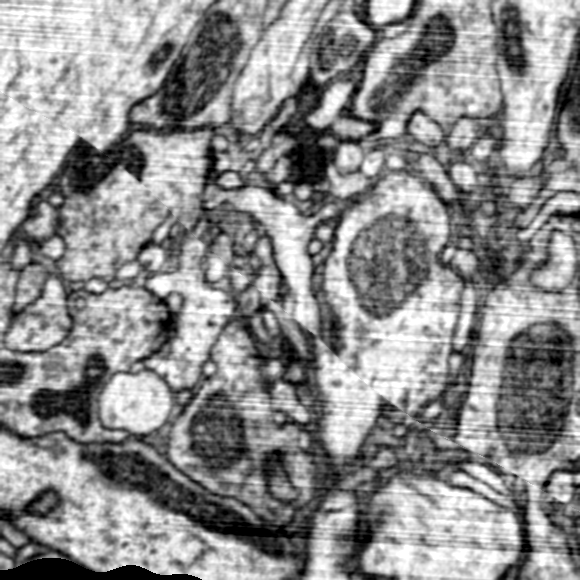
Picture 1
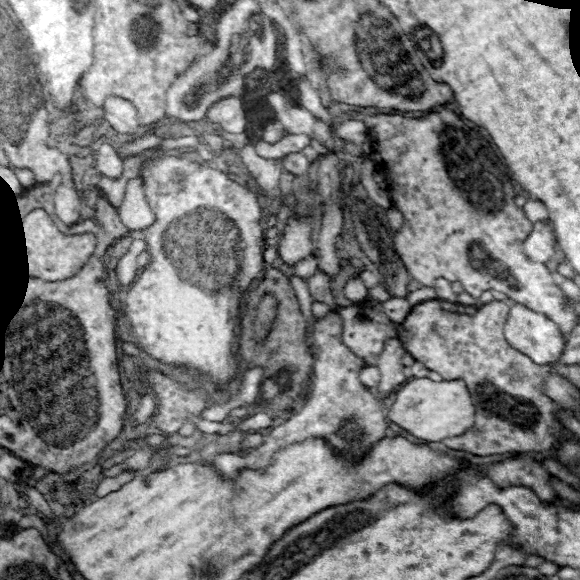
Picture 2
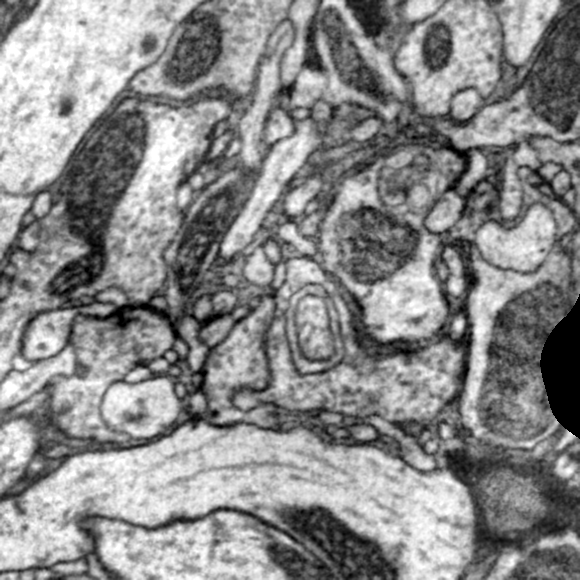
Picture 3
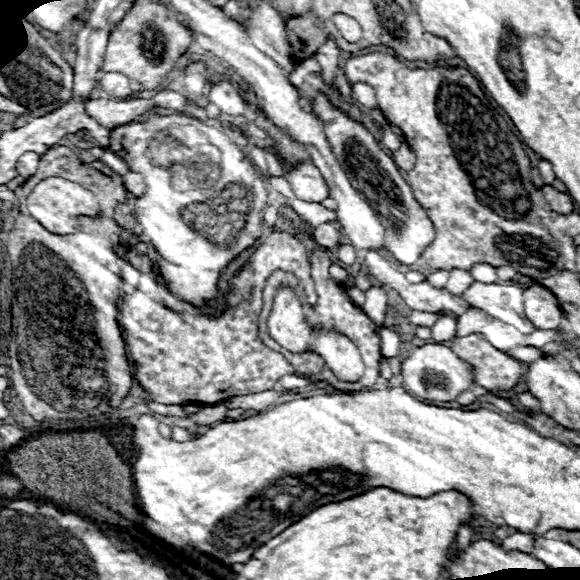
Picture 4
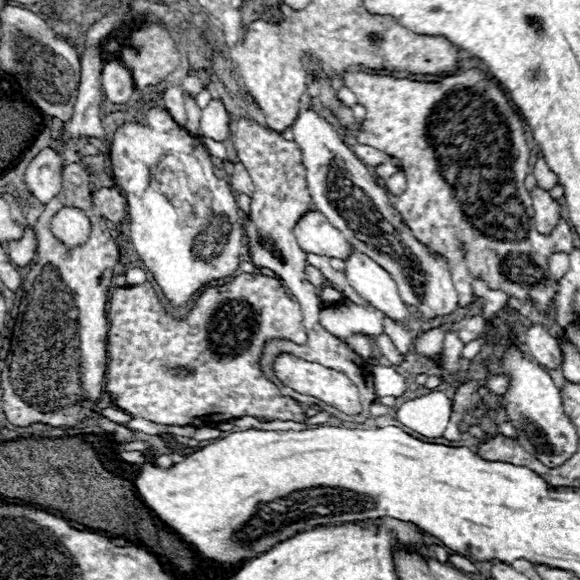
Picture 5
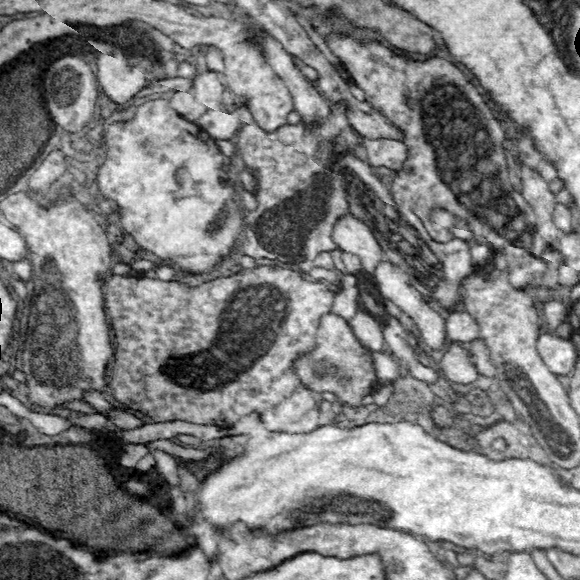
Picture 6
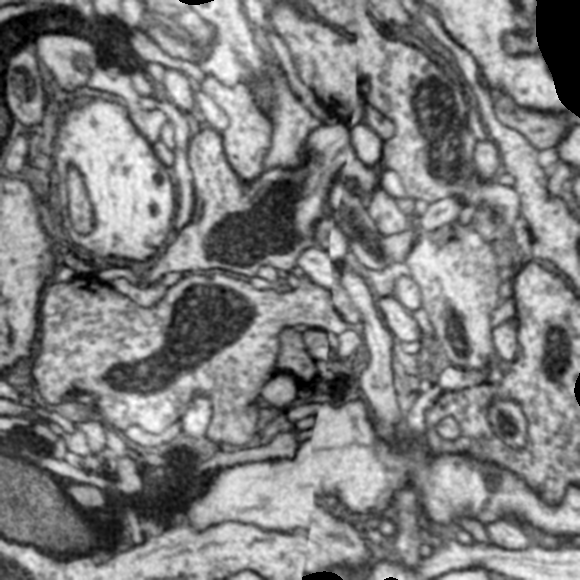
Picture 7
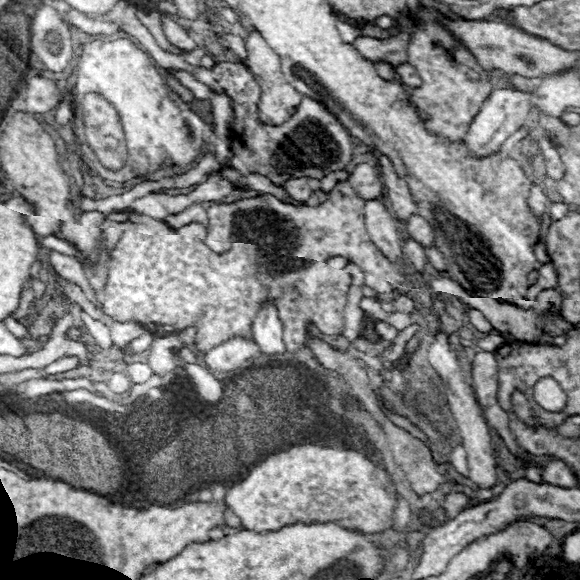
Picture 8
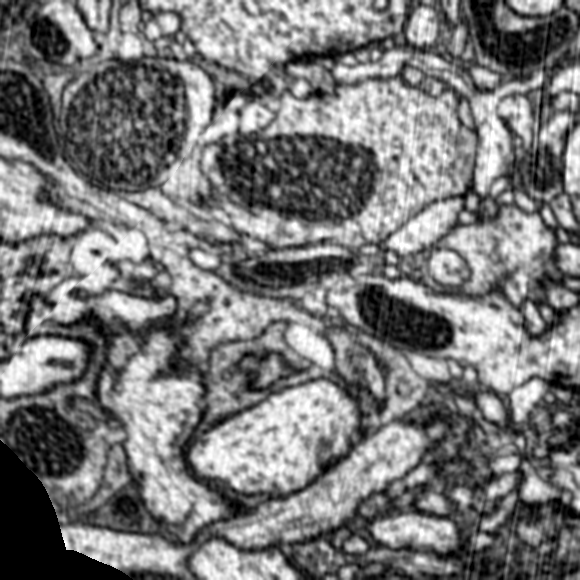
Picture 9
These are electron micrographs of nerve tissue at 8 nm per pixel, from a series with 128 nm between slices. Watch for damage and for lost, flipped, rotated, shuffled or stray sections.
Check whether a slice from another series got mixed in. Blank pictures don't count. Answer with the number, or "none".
9

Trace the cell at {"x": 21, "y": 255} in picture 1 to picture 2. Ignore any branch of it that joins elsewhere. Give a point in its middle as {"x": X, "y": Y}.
{"x": 574, "y": 291}

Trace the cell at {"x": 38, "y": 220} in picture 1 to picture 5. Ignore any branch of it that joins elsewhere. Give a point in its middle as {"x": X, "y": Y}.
{"x": 545, "y": 179}

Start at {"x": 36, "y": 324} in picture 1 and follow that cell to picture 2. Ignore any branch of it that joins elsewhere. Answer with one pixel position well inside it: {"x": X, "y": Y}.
{"x": 536, "y": 336}

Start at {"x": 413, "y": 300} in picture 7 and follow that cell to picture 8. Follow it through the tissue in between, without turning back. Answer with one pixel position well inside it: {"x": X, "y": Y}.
{"x": 418, "y": 228}

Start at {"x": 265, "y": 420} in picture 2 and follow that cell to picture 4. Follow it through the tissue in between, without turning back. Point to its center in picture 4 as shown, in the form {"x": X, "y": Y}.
{"x": 209, "y": 416}

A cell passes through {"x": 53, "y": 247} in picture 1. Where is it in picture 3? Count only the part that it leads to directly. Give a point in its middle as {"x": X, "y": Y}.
{"x": 29, "y": 237}

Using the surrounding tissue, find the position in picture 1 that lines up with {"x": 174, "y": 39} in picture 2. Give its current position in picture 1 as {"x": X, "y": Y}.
{"x": 416, "y": 47}

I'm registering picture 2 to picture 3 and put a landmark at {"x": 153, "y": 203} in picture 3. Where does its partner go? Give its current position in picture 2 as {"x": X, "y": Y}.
{"x": 426, "y": 203}

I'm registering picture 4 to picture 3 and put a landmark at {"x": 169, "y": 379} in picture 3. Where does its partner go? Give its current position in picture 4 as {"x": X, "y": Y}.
{"x": 415, "y": 350}

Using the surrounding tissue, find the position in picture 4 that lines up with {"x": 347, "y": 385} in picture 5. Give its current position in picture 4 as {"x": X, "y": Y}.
{"x": 351, "y": 340}

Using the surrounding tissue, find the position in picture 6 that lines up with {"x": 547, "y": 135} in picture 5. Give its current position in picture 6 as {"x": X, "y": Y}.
{"x": 524, "y": 142}

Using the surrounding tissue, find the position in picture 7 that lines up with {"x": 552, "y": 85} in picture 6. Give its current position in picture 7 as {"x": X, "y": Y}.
{"x": 529, "y": 79}

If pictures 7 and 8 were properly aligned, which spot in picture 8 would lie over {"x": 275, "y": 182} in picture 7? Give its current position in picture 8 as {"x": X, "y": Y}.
{"x": 305, "y": 96}

